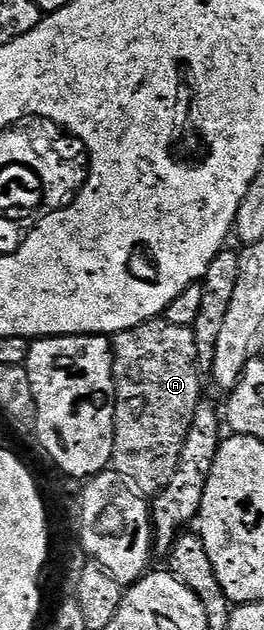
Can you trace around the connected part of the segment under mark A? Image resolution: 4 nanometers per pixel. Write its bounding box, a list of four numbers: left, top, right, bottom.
[111,319,202,499]

